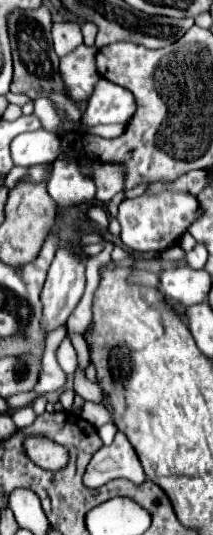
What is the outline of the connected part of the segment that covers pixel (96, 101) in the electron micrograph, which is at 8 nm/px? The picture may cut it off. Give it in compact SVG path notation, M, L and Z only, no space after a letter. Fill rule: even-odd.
M99 79L95 93L91 95L87 109L81 117L83 127L109 125L109 123L129 123L135 113L135 97L125 87L119 87L107 79Z

